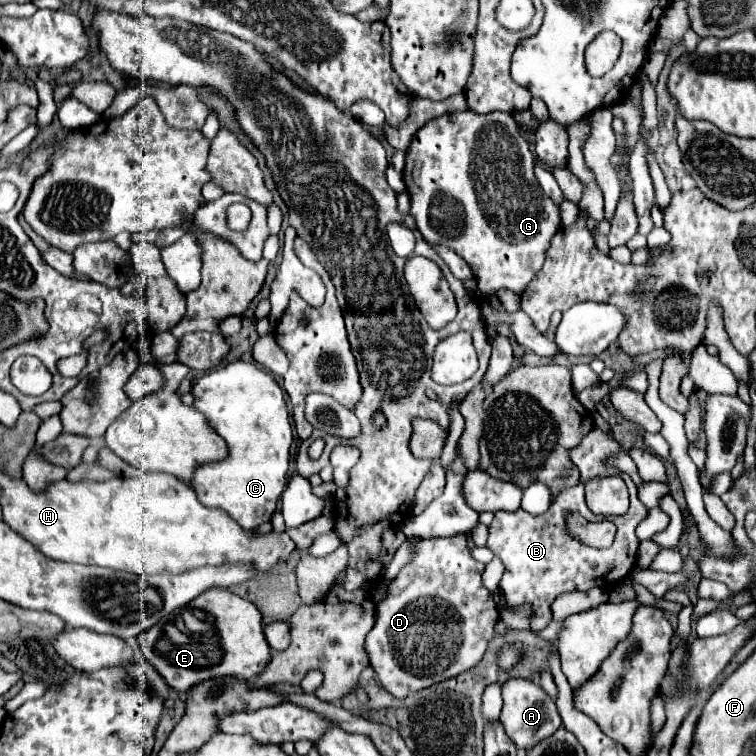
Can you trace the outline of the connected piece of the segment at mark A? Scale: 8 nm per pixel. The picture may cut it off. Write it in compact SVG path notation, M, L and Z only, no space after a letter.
M509 679L503 685L503 711L501 725L509 739L513 739L517 749L533 749L537 743L553 735L561 727L561 717L555 709L555 699L551 699L539 685L525 679Z

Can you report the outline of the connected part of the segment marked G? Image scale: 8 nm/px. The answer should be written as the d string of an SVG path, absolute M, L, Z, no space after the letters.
M467 109L435 117L417 131L405 153L403 181L411 197L409 213L415 219L419 233L427 243L449 247L467 261L473 269L481 303L489 303L501 289L523 293L535 273L543 267L551 239L559 231L559 209L543 193L533 167L535 157L529 143L521 137L513 117L503 111L477 115Z

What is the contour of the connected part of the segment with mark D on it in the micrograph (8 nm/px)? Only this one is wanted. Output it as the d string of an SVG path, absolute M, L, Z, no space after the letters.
M467 535L419 539L413 547L413 559L391 581L387 597L377 605L375 627L365 641L371 667L397 699L475 667L499 623L493 595L481 579L485 565L471 557Z

